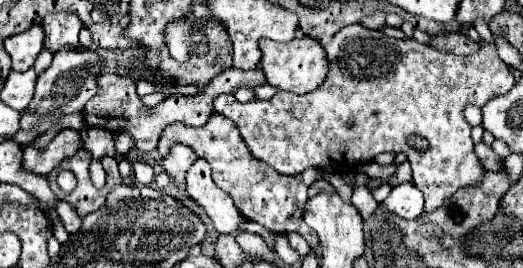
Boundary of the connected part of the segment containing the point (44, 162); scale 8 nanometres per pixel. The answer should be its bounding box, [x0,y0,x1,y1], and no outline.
[23,131,83,175]

